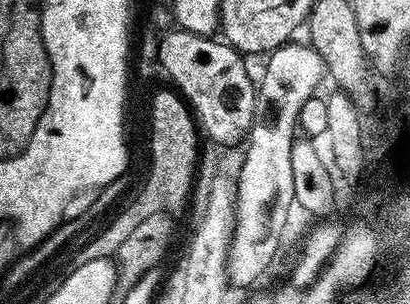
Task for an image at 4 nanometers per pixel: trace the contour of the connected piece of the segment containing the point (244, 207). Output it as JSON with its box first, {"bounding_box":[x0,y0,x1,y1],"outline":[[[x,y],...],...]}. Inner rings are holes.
{"bounding_box":[227,41,325,288],"outline":[[[288,41],[270,52],[265,59],[267,68],[257,79],[255,116],[247,139],[250,146],[237,171],[235,231],[227,255],[227,278],[232,288],[247,287],[270,269],[283,243],[287,218],[296,206],[290,149],[297,138],[302,106],[319,91],[325,68],[314,47],[295,42]]]}

